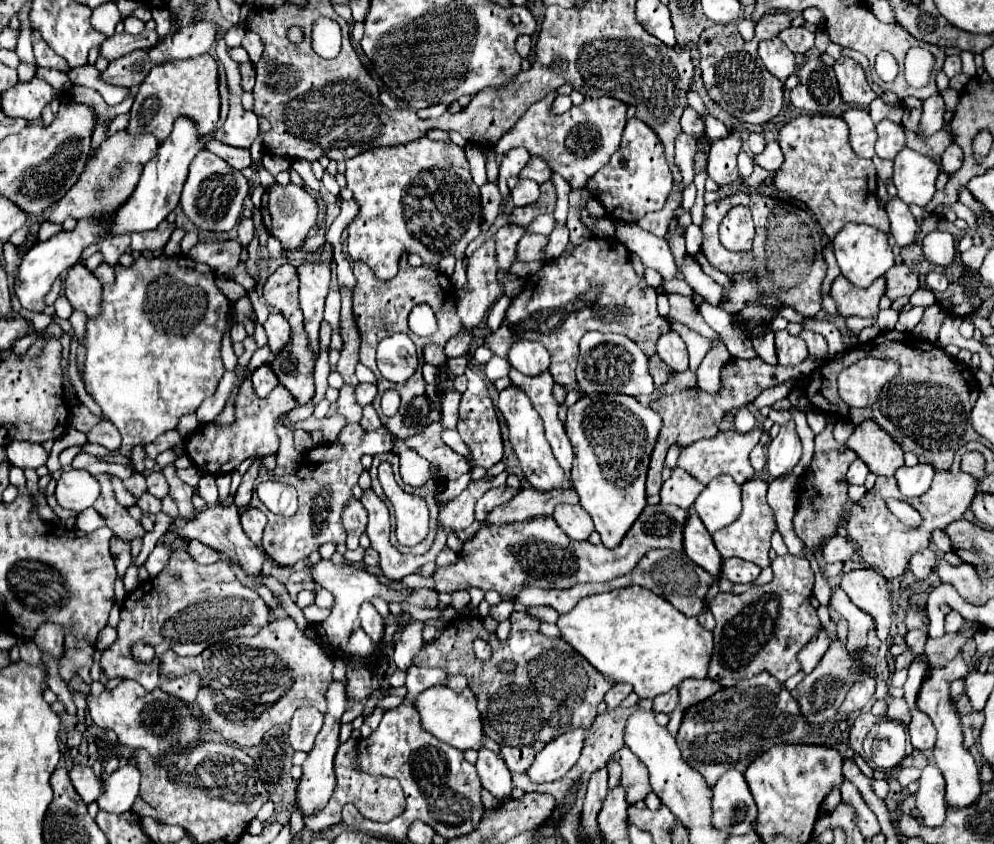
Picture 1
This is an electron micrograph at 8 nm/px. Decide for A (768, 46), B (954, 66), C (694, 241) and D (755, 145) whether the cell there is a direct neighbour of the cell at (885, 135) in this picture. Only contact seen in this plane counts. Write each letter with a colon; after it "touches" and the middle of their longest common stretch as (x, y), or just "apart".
A: apart
B: apart
C: apart
D: apart

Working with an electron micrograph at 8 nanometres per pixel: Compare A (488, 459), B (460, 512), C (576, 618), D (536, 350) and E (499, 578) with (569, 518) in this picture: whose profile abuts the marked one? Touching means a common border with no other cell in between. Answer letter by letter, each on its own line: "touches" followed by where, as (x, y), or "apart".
A: apart
B: apart
C: apart
D: apart
E: touches (565, 532)

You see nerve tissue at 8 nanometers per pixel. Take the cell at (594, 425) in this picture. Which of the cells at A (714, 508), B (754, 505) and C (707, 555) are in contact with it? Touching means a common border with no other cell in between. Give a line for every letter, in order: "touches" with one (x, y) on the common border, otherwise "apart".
A: apart
B: apart
C: apart

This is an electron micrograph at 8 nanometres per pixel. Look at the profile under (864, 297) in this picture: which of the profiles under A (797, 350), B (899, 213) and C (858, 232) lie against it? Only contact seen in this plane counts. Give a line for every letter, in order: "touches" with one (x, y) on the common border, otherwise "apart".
A: apart
B: apart
C: touches (856, 285)

